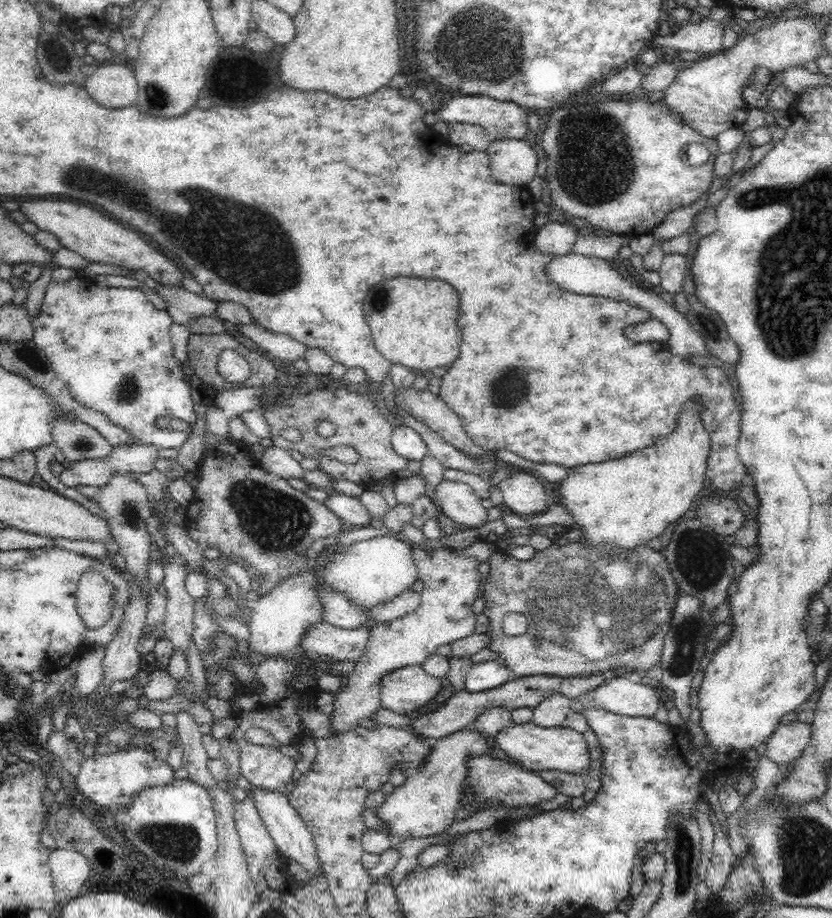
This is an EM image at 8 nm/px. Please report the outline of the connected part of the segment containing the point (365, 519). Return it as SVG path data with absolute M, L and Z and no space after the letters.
M335 492L330 494L323 504L338 516L344 526L349 528L368 527L372 520L359 498L351 498Z

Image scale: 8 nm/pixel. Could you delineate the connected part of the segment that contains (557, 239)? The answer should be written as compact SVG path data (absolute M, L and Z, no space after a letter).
M549 221L540 227L534 237L538 250L548 254L568 254L576 242L576 231L565 222Z

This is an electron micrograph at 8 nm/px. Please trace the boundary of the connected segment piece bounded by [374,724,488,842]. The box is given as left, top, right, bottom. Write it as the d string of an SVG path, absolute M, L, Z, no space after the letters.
M473 724L438 738L431 748L430 756L424 766L406 777L404 784L395 787L393 792L384 796L374 814L382 821L388 837L393 841L434 836L454 824L456 811L460 808L461 785L468 771L466 762L469 756L481 755L488 750L486 735L479 732Z

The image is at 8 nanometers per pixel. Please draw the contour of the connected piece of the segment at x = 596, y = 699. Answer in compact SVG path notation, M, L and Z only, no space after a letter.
M631 676L612 678L597 686L592 694L591 703L598 703L600 709L622 716L652 718L660 710L654 689Z

